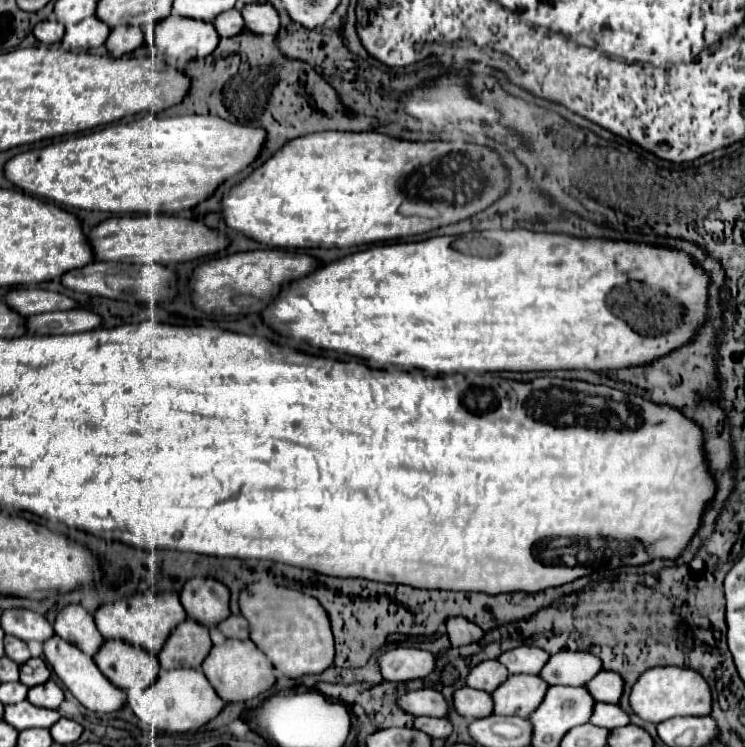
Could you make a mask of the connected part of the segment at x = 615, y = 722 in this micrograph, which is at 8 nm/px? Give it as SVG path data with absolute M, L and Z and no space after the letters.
M595 702L593 706L593 714L589 718L591 724L613 730L619 726L627 726L629 724L629 716L617 706L617 704L605 704L605 702Z

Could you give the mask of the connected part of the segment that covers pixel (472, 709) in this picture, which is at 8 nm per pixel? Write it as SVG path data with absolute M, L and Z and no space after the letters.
M463 686L453 692L453 710L467 720L485 718L493 712L493 702L489 702L489 692Z

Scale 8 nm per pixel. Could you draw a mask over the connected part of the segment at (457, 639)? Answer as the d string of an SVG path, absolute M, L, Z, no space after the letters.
M453 616L447 618L447 636L451 640L451 646L461 646L461 644L469 644L469 642L477 642L477 638L481 638L483 630L477 628L473 622L469 622L463 616Z

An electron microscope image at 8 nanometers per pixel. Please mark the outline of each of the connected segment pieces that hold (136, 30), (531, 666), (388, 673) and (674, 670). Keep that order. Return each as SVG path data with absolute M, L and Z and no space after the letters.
M117 26L111 30L105 46L113 58L133 52L143 44L143 32L139 26Z
M517 646L497 658L511 674L537 674L549 660L549 654L537 646Z
M389 648L377 654L377 664L383 680L407 682L423 678L433 670L433 654L419 648Z
M655 666L645 670L637 678L629 694L629 704L641 720L659 724L675 716L707 716L711 706L711 694L707 682L699 672L679 666Z

